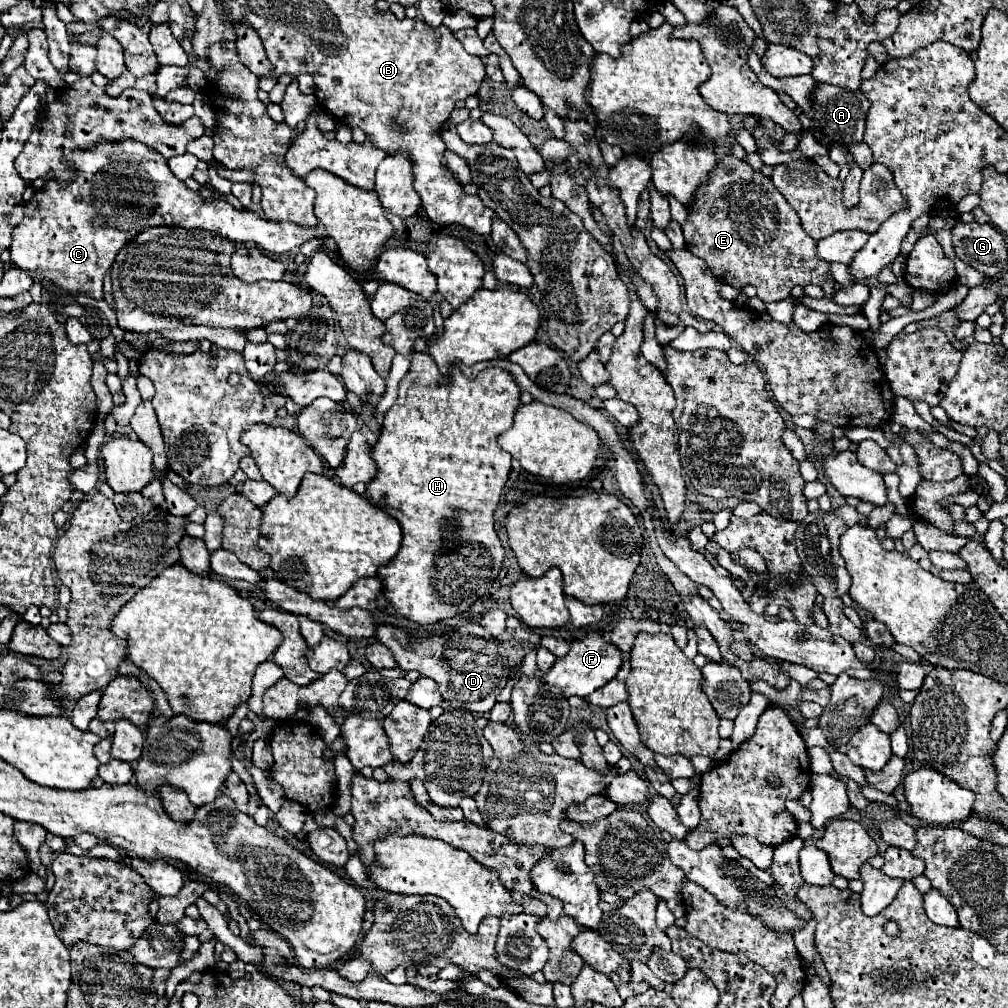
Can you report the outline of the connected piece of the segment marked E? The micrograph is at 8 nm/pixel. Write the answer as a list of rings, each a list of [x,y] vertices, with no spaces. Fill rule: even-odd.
[[[727,155],[725,159],[721,159],[715,165],[715,169],[709,173],[709,181],[701,185],[697,193],[697,201],[689,209],[687,223],[683,225],[683,235],[685,235],[687,249],[693,255],[701,257],[719,281],[729,283],[731,287],[737,287],[737,289],[743,289],[745,285],[753,285],[757,289],[757,297],[765,303],[787,299],[789,291],[795,285],[821,287],[823,283],[833,281],[829,273],[829,263],[815,253],[817,241],[811,239],[801,229],[801,221],[795,209],[791,209],[785,197],[775,189],[773,181],[763,173],[755,171],[749,163],[735,159],[733,155]]]

